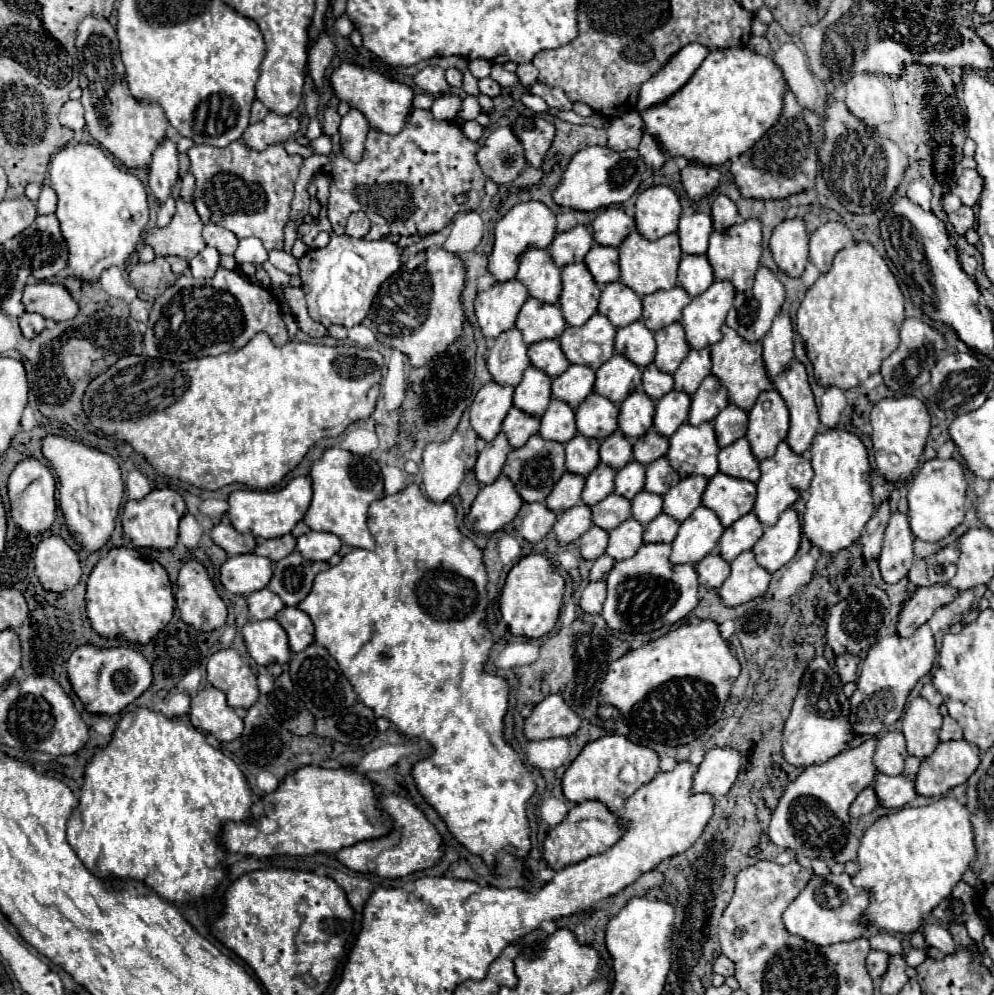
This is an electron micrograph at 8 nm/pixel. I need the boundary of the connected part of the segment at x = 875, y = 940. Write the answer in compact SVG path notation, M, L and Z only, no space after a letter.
M878 933L869 938L872 950L885 951L891 955L901 954L902 945L899 939L888 933Z

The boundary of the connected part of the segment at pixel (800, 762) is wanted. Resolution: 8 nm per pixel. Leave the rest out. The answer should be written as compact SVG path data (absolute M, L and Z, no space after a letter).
M823 657L811 659L783 729L783 759L795 767L809 767L847 751L849 743L855 739L849 715L849 697L843 693L841 679Z

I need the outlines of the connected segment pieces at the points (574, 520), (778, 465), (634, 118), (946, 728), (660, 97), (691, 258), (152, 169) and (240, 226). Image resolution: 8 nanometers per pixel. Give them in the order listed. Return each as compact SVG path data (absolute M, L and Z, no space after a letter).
M575 505L557 519L557 523L553 527L553 533L555 533L555 539L565 545L565 543L577 541L591 525L593 525L591 507Z
M785 441L779 443L777 453L769 459L761 461L761 479L757 481L757 499L755 499L755 515L763 525L775 525L779 515L791 507L797 497L809 487L813 479L813 467L811 461L805 459L803 455L797 455Z
M631 111L631 113L625 113L623 117L611 119L607 125L607 135L609 135L607 145L615 151L637 149L643 129L645 129L645 123L639 111Z
M949 715L943 717L943 727L939 733L941 741L951 741L951 739L963 739L963 729L959 727L959 723L955 719L951 719Z
M699 43L685 45L677 55L669 59L669 63L657 75L653 75L641 87L637 109L647 111L651 107L665 103L665 99L673 97L693 77L693 73L699 69L703 59L707 57L707 53L709 49Z
M683 255L679 263L679 285L691 295L701 295L715 281L707 255Z
M165 137L153 151L149 163L149 187L161 203L171 195L173 183L177 179L177 171L179 171L177 143Z
M233 141L223 149L193 145L187 155L195 175L193 201L203 223L217 223L233 231L239 239L259 237L267 251L283 249L283 231L289 223L293 187L303 163L301 155L287 155L283 145L253 151L243 141Z

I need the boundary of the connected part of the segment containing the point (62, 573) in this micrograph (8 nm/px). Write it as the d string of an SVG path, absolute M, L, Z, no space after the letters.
M59 535L45 537L37 545L33 561L35 561L35 573L41 585L55 593L73 589L83 573L79 555Z

